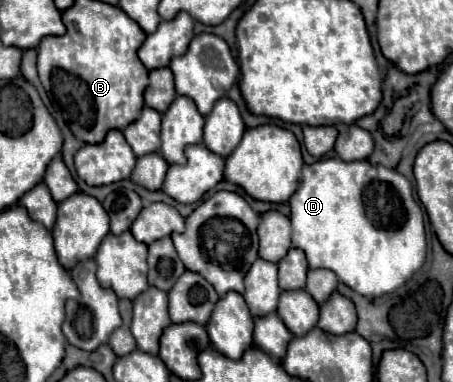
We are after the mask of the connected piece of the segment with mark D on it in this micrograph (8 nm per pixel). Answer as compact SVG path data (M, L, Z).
M321 158L311 166L303 166L301 186L291 196L289 206L291 206L293 246L305 250L309 266L313 270L315 268L333 270L343 284L347 284L361 296L377 298L401 288L425 262L427 242L423 212L413 198L411 182L397 170L373 166L367 160L343 162L341 158Z

